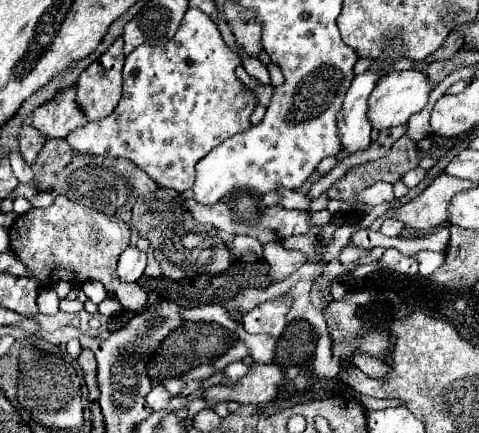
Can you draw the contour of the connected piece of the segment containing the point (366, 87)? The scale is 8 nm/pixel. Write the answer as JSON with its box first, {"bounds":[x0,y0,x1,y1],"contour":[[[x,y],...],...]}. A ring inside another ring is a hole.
{"bounds":[339,69,383,151],"contour":[[[367,69],[365,73],[355,75],[345,95],[343,109],[339,113],[339,135],[345,151],[367,149],[371,143],[371,137],[369,137],[371,123],[367,117],[367,111],[369,111],[367,101],[381,77],[383,75],[379,69]]]}

